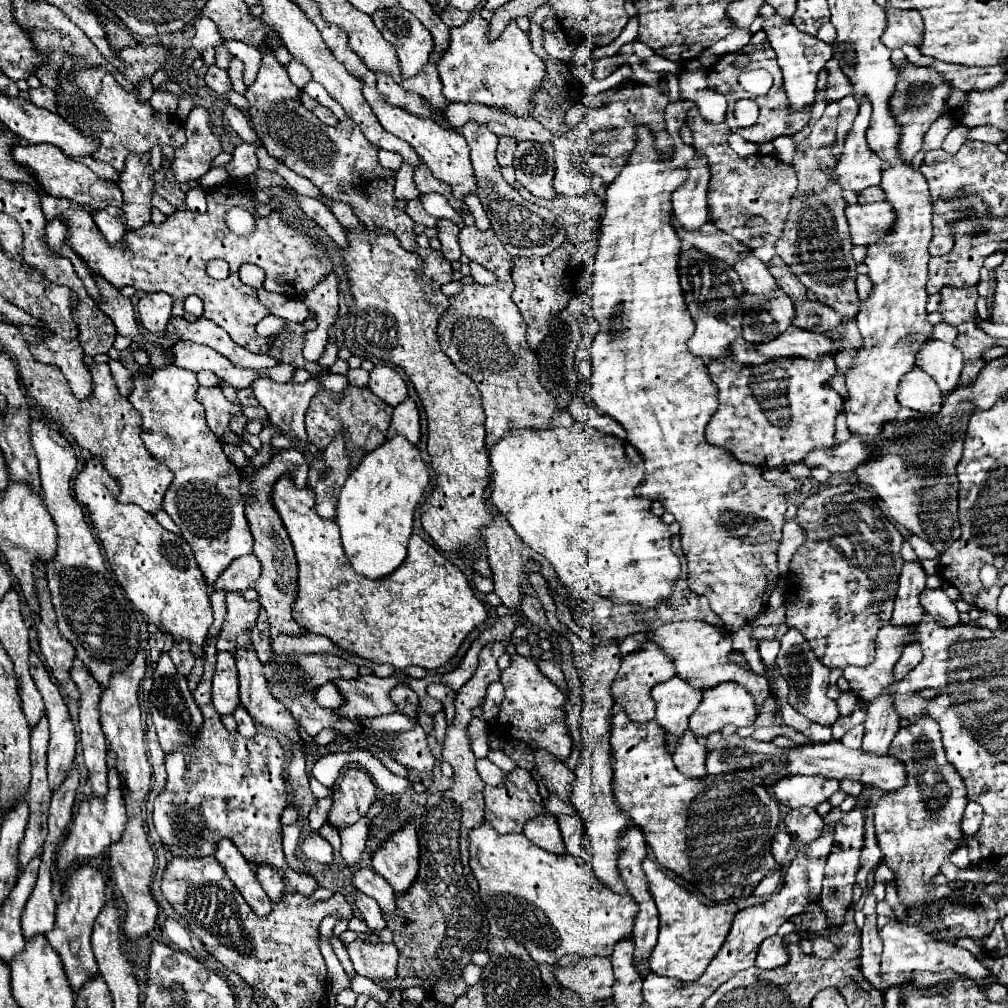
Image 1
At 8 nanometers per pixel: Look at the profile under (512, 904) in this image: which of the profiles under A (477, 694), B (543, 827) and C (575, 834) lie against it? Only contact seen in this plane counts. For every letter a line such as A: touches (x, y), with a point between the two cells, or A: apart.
A: touches (475, 877)
B: touches (541, 847)
C: touches (575, 855)

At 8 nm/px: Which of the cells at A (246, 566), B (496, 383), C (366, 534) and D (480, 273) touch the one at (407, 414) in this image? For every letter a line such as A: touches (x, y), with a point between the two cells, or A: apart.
A: apart
B: apart
C: touches (404, 436)
D: apart

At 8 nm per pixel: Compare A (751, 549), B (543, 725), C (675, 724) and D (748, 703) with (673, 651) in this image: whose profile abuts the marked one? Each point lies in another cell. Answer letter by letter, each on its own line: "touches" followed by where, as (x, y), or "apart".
A: touches (725, 631)
B: apart
C: touches (689, 682)
D: touches (741, 685)

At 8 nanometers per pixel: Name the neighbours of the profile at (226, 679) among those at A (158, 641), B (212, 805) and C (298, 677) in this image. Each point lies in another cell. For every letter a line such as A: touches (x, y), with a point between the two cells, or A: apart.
A: apart
B: touches (211, 684)
C: apart

